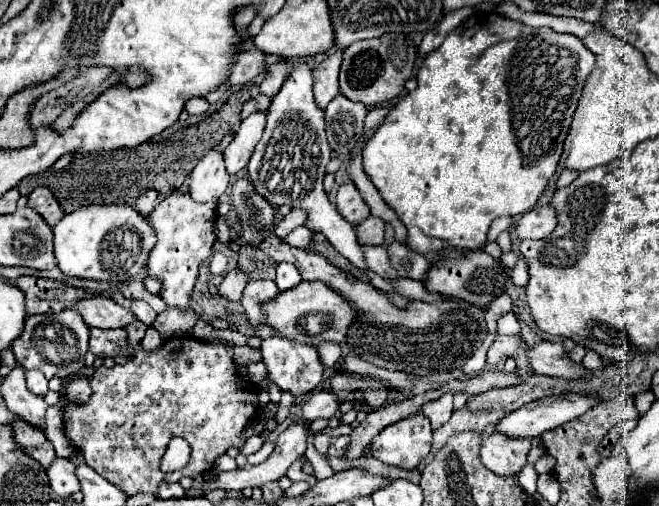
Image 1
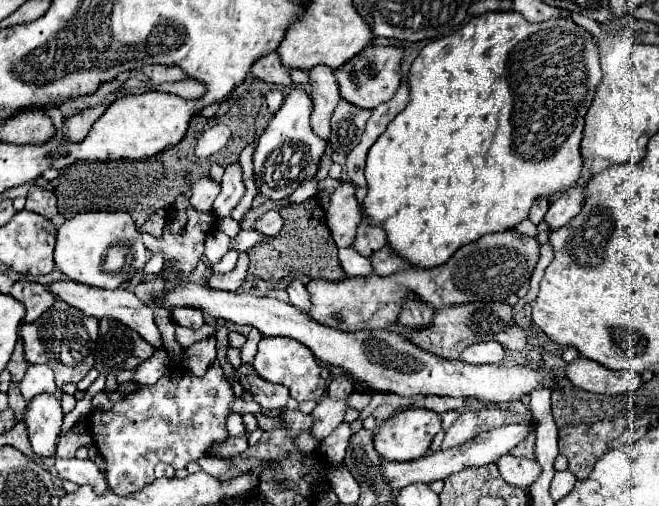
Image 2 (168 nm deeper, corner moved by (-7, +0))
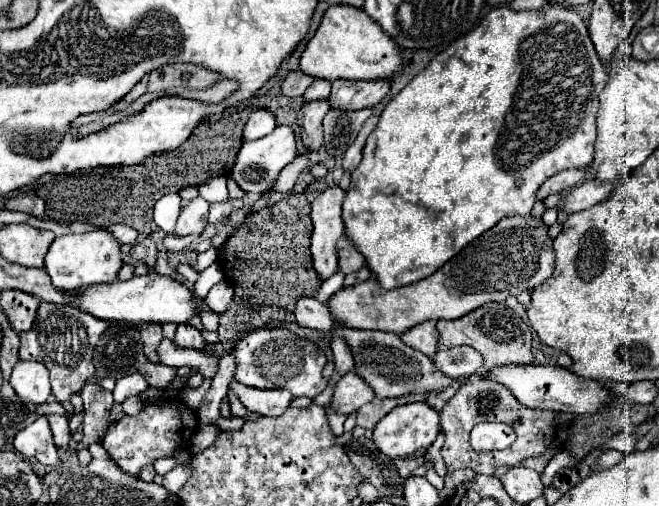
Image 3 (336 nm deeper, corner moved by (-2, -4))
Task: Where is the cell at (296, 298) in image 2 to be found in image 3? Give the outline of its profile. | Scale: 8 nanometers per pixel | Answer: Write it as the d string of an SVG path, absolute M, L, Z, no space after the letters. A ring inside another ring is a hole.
M315 297L297 299L295 317L301 327L309 327L309 329L317 329L317 331L329 331L333 327L329 309Z

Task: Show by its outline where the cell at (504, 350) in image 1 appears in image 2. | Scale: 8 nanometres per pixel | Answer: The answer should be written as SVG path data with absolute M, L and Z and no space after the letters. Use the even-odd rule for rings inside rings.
M484 341L484 343L474 343L466 347L460 355L460 361L464 363L474 363L474 365L484 365L484 363L502 363L504 361L504 347L496 341Z

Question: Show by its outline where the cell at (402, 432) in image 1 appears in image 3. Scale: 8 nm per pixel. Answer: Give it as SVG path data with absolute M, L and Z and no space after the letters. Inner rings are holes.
M407 403L403 407L397 407L395 411L387 413L377 427L373 429L373 443L377 449L391 457L391 459L403 459L403 457L421 457L427 453L431 443L435 441L437 433L441 429L439 413L431 409L427 403Z

